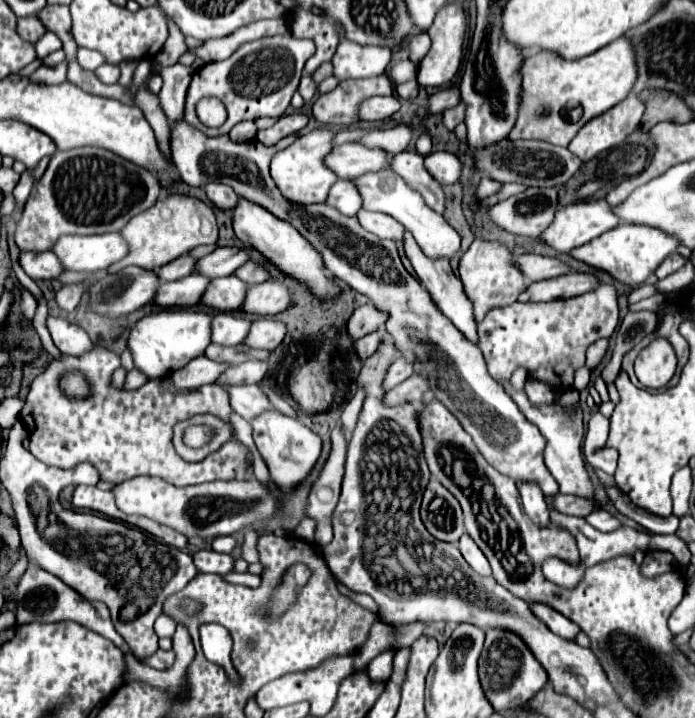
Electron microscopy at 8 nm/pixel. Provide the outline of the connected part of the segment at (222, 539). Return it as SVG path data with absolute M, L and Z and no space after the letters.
M218 536L212 542L212 550L214 552L224 552L224 554L228 554L234 546L236 546L236 538L234 536Z

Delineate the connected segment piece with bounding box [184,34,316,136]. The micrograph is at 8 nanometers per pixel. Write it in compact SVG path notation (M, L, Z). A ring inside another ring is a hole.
M276 34L276 36L264 36L254 42L242 44L228 60L222 62L210 62L202 68L194 70L192 82L188 86L186 94L186 114L184 120L204 132L206 136L220 136L228 134L230 128L244 120L256 120L260 116L274 116L280 118L286 108L290 106L290 98L298 88L304 62L316 52L314 42L308 40L296 40L290 34ZM204 96L220 98L228 110L228 120L220 128L208 128L204 126L196 116L196 102Z

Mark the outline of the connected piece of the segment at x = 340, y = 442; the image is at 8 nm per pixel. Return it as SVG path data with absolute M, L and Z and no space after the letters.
M338 424L332 430L332 454L316 480L314 488L310 490L308 508L306 514L316 520L316 544L326 546L332 540L332 512L338 504L340 496L340 484L344 474L344 462L346 462L346 436L344 428Z

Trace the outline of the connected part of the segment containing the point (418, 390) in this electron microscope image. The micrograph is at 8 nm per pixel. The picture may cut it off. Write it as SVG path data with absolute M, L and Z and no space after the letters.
M410 376L398 388L392 388L390 392L384 394L384 404L396 406L400 402L418 402L426 388L428 388L428 382L424 376Z

